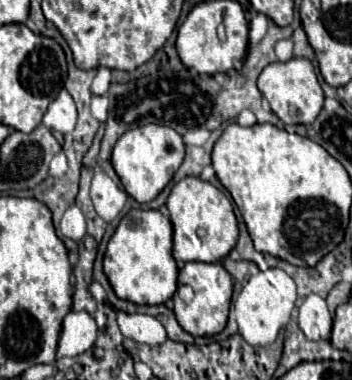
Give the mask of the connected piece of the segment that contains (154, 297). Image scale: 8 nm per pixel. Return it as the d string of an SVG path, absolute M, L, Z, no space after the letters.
M129 210L109 240L103 260L103 270L115 294L121 300L129 300L133 304L165 304L175 294L179 276L171 248L173 224L167 216L163 216L159 210Z

